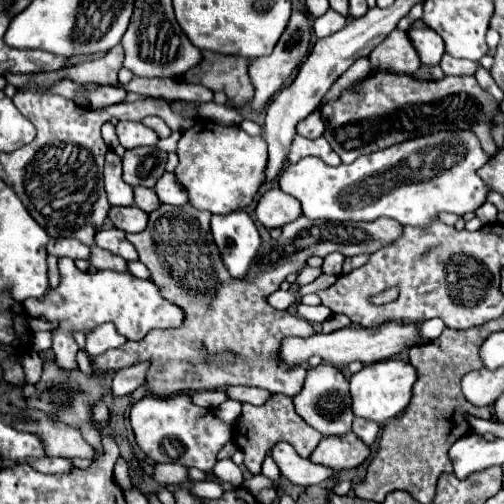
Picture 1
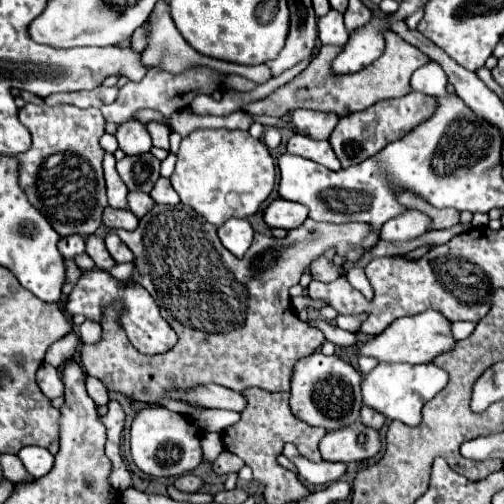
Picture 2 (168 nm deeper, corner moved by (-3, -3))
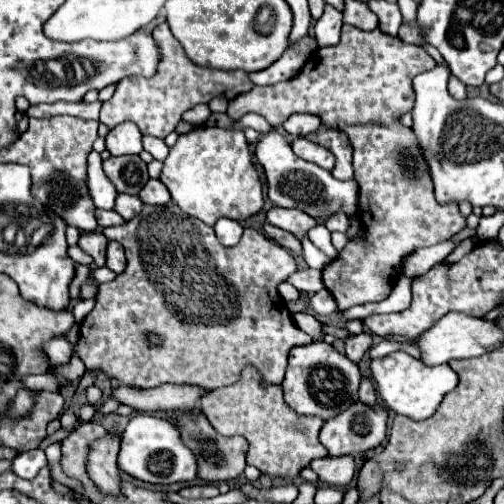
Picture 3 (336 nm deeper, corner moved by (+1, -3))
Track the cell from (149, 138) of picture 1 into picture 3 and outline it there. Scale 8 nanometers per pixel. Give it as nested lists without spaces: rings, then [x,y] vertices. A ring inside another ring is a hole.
[[[121,123],[119,127],[113,127],[107,133],[105,143],[111,155],[139,155],[143,151],[141,131],[135,123]]]

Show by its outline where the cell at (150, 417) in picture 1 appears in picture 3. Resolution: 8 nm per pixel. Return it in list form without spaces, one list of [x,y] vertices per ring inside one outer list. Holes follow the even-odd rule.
[[[145,413],[133,415],[125,431],[121,433],[121,451],[119,451],[117,467],[129,477],[151,485],[187,483],[197,477],[195,455],[181,443],[177,427],[165,419],[145,415]]]

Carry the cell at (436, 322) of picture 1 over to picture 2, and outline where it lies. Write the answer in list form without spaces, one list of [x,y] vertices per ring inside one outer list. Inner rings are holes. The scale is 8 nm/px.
[[[451,321],[451,335],[455,339],[465,339],[475,329],[475,323],[471,321]]]

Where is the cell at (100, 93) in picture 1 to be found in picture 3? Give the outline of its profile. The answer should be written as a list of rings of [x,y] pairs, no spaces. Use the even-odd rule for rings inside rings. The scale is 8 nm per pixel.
[[[161,23],[153,29],[153,37],[157,41],[157,45],[161,47],[161,63],[157,73],[147,79],[147,77],[127,77],[123,79],[113,97],[109,101],[103,103],[101,107],[101,123],[105,123],[109,129],[113,129],[115,125],[123,123],[123,121],[133,121],[143,135],[151,135],[151,137],[159,137],[165,139],[181,121],[181,115],[199,105],[199,103],[209,103],[213,97],[221,95],[227,97],[233,89],[235,89],[235,97],[251,91],[251,87],[255,87],[249,79],[249,75],[245,71],[219,71],[219,69],[209,69],[209,67],[197,67],[183,51],[183,47],[179,45],[179,41],[173,37],[171,29],[167,23]]]

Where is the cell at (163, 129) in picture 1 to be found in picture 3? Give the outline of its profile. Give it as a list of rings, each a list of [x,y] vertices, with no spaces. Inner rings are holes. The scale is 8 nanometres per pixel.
[[[143,137],[143,149],[149,151],[153,155],[153,159],[163,161],[169,153],[169,147],[165,145],[163,139],[155,139],[155,137]]]

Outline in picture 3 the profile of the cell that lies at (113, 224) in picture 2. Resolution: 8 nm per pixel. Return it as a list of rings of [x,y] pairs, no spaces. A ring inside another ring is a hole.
[[[97,209],[97,211],[95,211],[95,217],[97,217],[97,223],[99,223],[101,229],[103,229],[103,227],[109,227],[109,225],[121,225],[121,223],[125,223],[125,219],[117,215],[117,211]]]

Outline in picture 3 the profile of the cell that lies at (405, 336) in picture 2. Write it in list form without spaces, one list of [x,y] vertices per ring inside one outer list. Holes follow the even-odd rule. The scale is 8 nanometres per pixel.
[[[449,313],[443,319],[435,323],[429,331],[419,335],[417,347],[421,349],[421,359],[431,365],[447,363],[451,359],[465,359],[465,357],[479,357],[487,351],[493,351],[503,343],[503,329],[495,321],[487,321],[481,317],[473,315],[463,315],[463,313]]]

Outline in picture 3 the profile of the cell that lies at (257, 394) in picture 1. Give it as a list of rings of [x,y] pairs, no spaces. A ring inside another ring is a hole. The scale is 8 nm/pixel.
[[[117,385],[111,397],[123,405],[129,405],[137,411],[187,411],[199,403],[199,397],[205,393],[201,387],[191,385],[163,385],[157,389],[135,389],[127,385]]]

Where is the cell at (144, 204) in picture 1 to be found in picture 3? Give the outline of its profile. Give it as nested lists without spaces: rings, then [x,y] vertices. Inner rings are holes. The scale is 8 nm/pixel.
[[[117,195],[117,199],[115,199],[115,211],[125,219],[125,221],[129,221],[129,219],[133,219],[135,215],[139,215],[139,211],[143,209],[143,203],[141,203],[141,199],[137,197],[137,195]]]

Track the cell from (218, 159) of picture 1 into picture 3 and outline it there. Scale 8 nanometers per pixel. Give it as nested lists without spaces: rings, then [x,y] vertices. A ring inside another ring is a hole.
[[[197,127],[179,135],[163,161],[159,181],[167,187],[173,203],[179,205],[183,213],[205,225],[215,225],[221,217],[247,219],[263,207],[261,179],[253,165],[249,143],[239,129]]]

